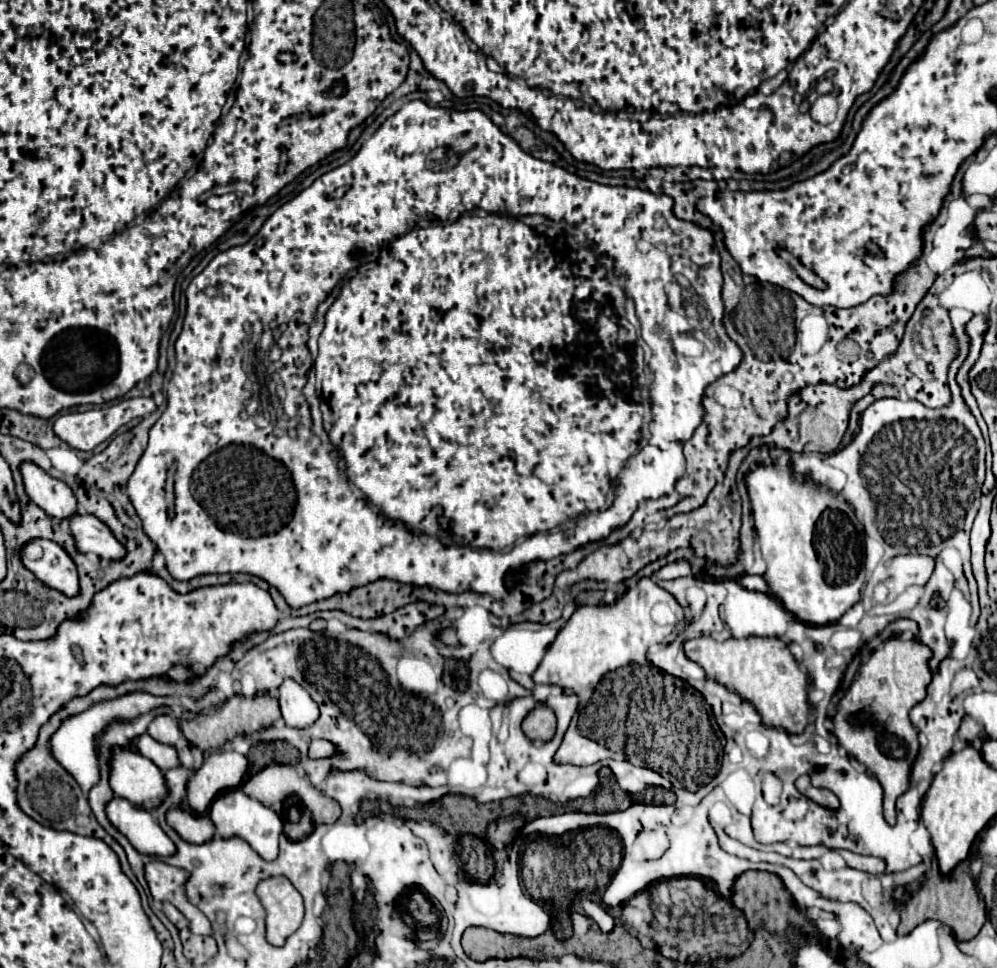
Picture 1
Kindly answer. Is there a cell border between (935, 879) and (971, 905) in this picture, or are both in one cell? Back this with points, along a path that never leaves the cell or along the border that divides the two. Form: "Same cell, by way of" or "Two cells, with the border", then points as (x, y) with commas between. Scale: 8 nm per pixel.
Same cell, by way of (952, 892)

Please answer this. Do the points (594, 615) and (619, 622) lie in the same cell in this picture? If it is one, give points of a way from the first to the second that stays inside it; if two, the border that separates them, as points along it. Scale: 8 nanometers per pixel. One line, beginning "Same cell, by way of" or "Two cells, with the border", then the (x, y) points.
Same cell, by way of (607, 619)

